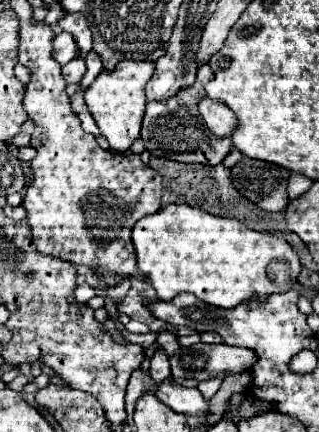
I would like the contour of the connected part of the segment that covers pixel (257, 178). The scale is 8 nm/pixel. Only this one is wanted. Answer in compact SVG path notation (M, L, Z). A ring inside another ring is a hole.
M241 158L231 168L231 180L237 192L267 212L279 212L287 206L289 172L281 166Z

